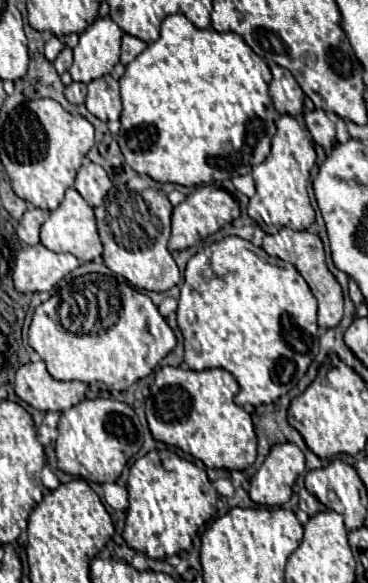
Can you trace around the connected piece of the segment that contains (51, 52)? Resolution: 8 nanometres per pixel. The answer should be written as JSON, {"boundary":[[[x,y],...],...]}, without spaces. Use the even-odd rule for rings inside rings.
{"boundary":[[[52,36],[52,38],[48,38],[48,42],[46,42],[46,58],[50,60],[50,62],[54,62],[56,58],[58,58],[58,54],[62,52],[62,48],[64,48],[64,44],[62,44],[62,40],[60,38],[56,38],[56,36]]]}

